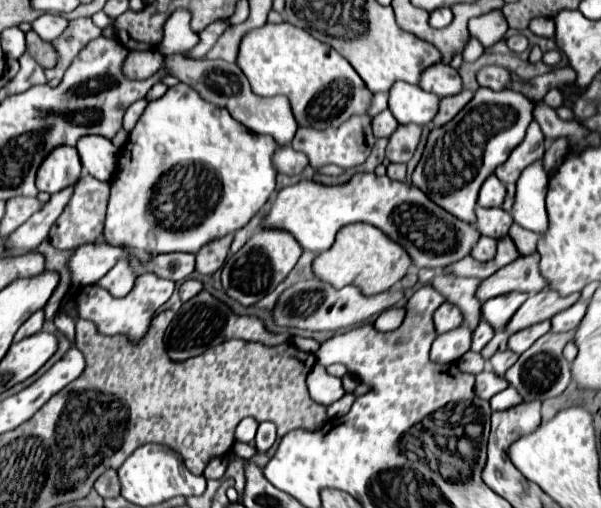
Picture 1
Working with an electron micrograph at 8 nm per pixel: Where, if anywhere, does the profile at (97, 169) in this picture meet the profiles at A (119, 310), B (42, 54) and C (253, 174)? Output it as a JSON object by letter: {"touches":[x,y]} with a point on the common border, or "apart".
{"A":"apart","B":"apart","C":{"touches":[117,166]}}

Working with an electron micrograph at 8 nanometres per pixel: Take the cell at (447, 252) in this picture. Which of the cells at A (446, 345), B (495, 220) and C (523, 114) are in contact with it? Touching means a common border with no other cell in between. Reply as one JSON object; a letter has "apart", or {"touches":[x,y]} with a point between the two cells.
{"A":"apart","B":{"touches":[477,229]},"C":{"touches":[440,206]}}

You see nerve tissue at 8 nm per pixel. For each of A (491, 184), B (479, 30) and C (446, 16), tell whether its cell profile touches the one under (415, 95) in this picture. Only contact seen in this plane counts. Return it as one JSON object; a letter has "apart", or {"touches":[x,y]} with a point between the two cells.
{"A":"apart","B":"apart","C":"apart"}

